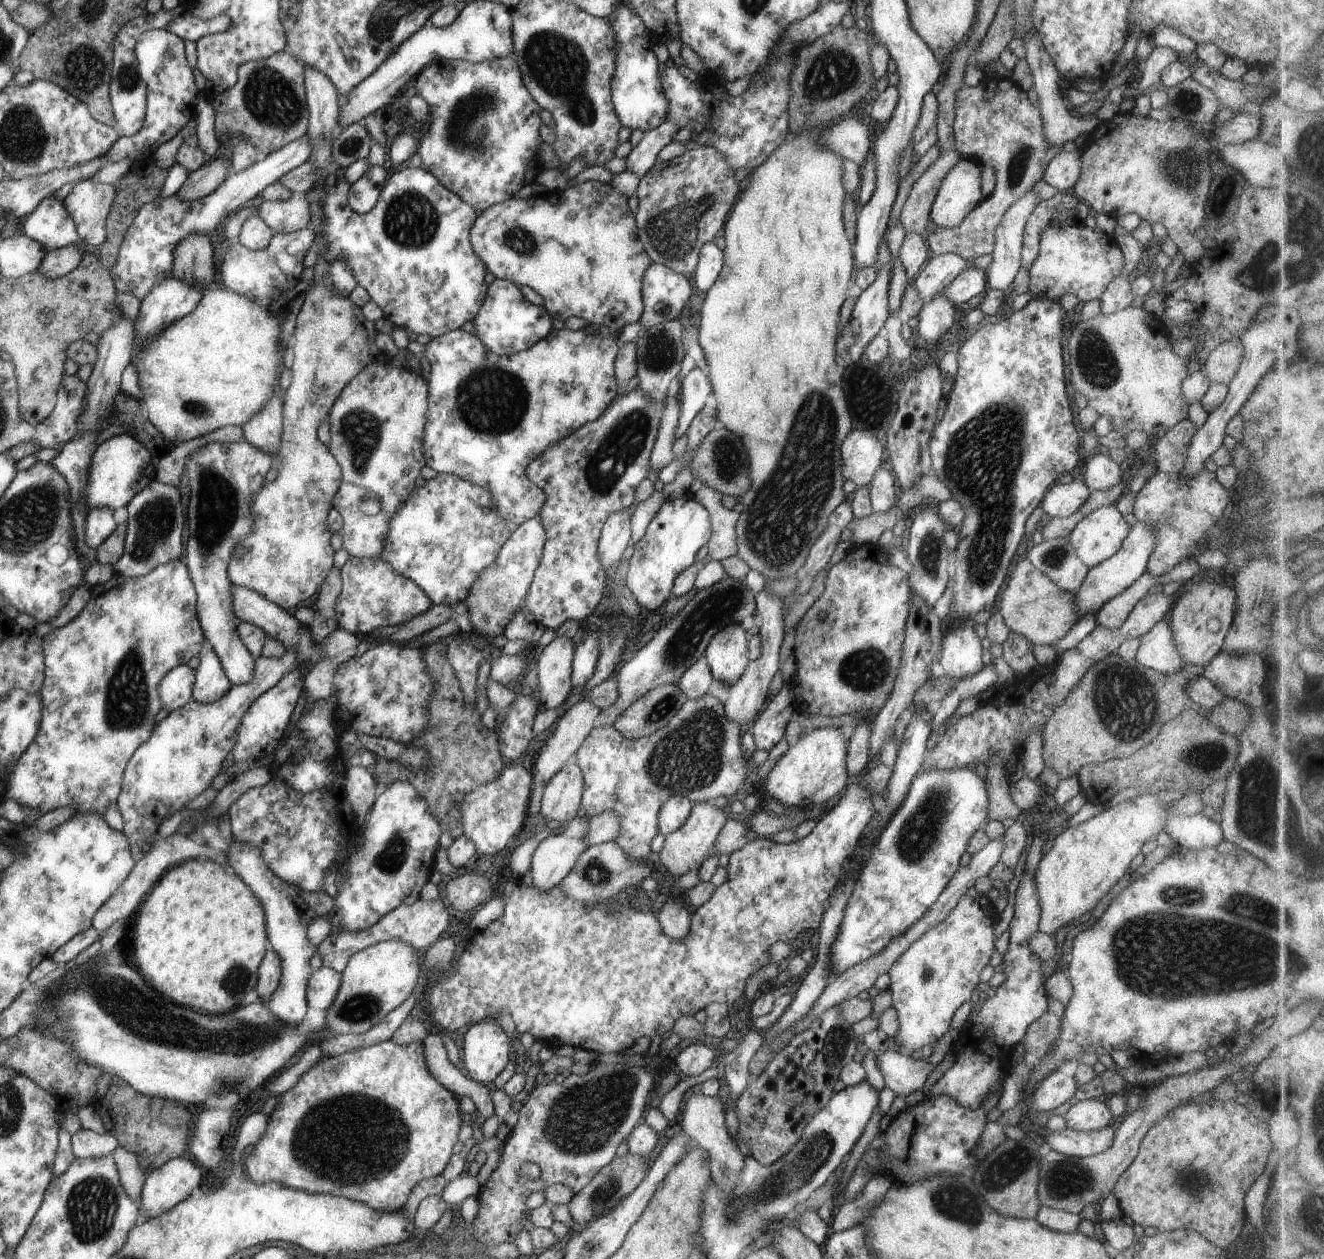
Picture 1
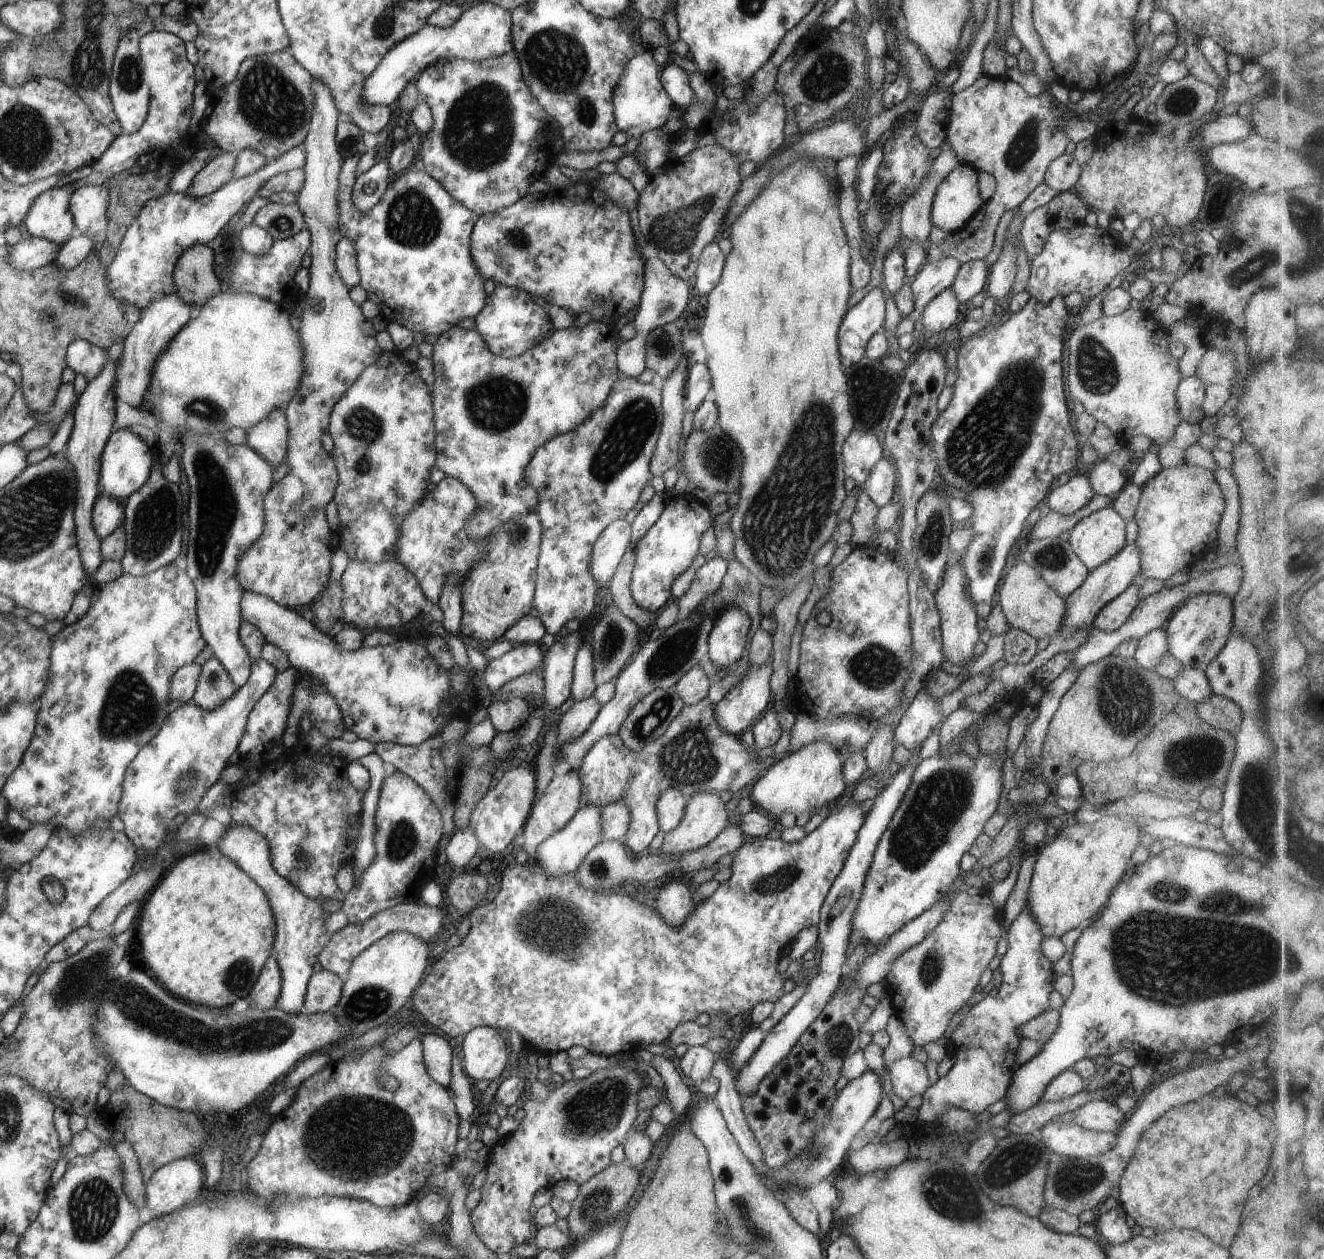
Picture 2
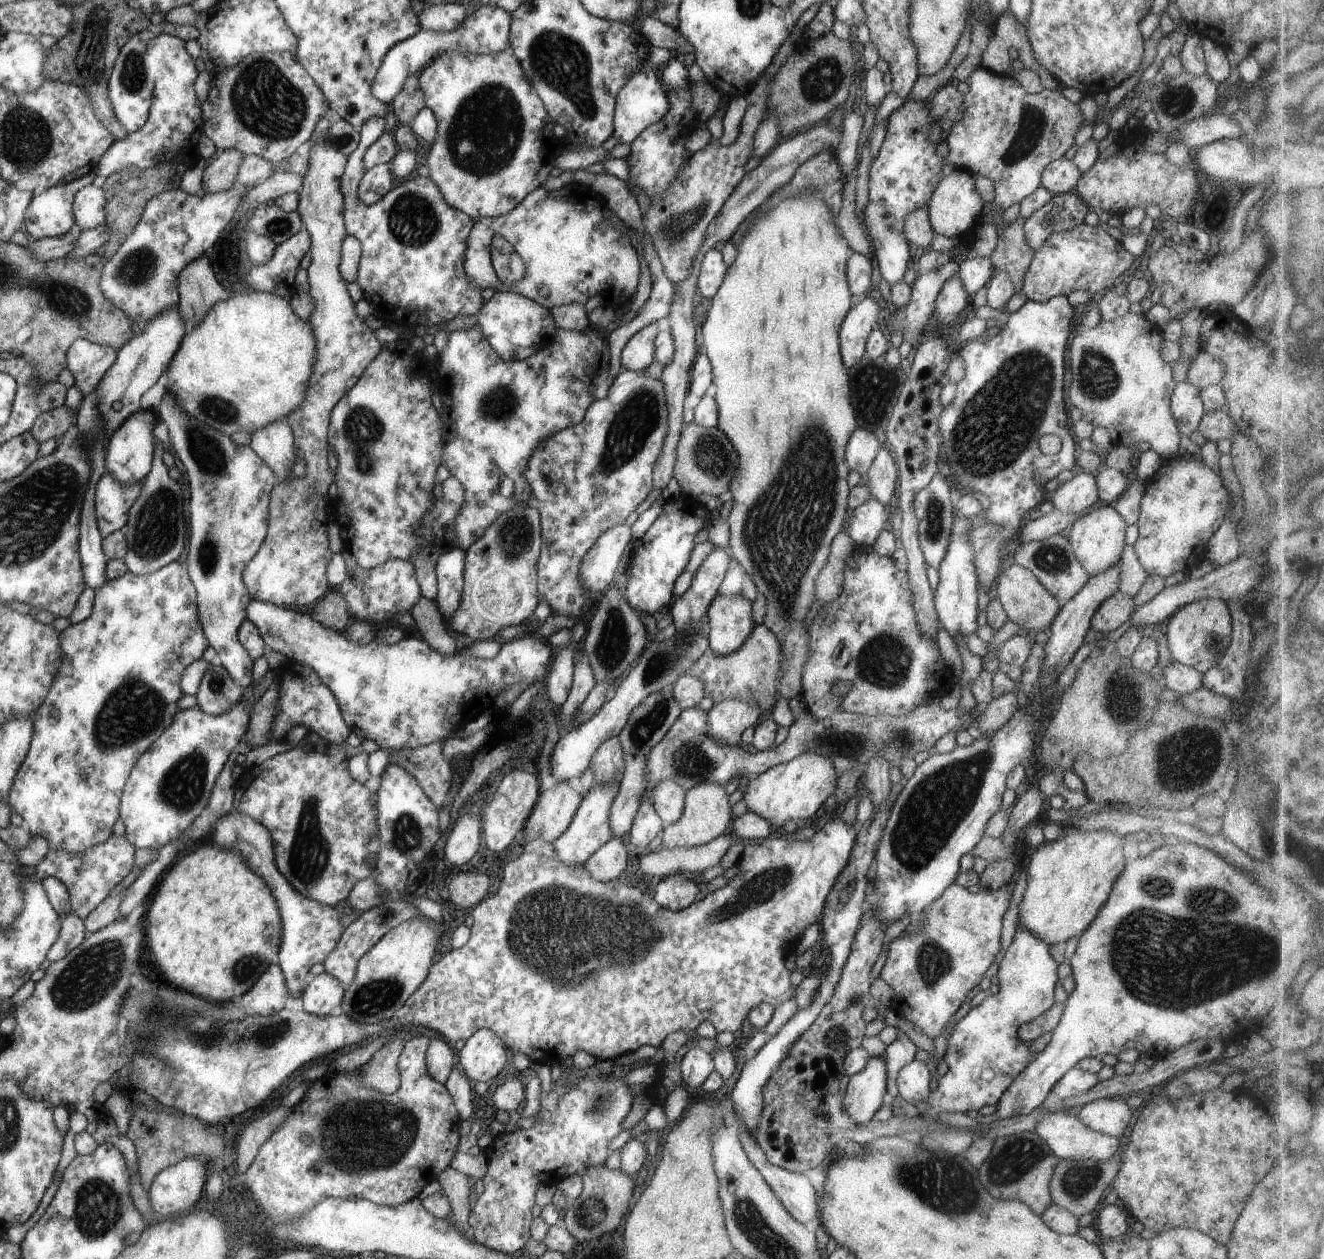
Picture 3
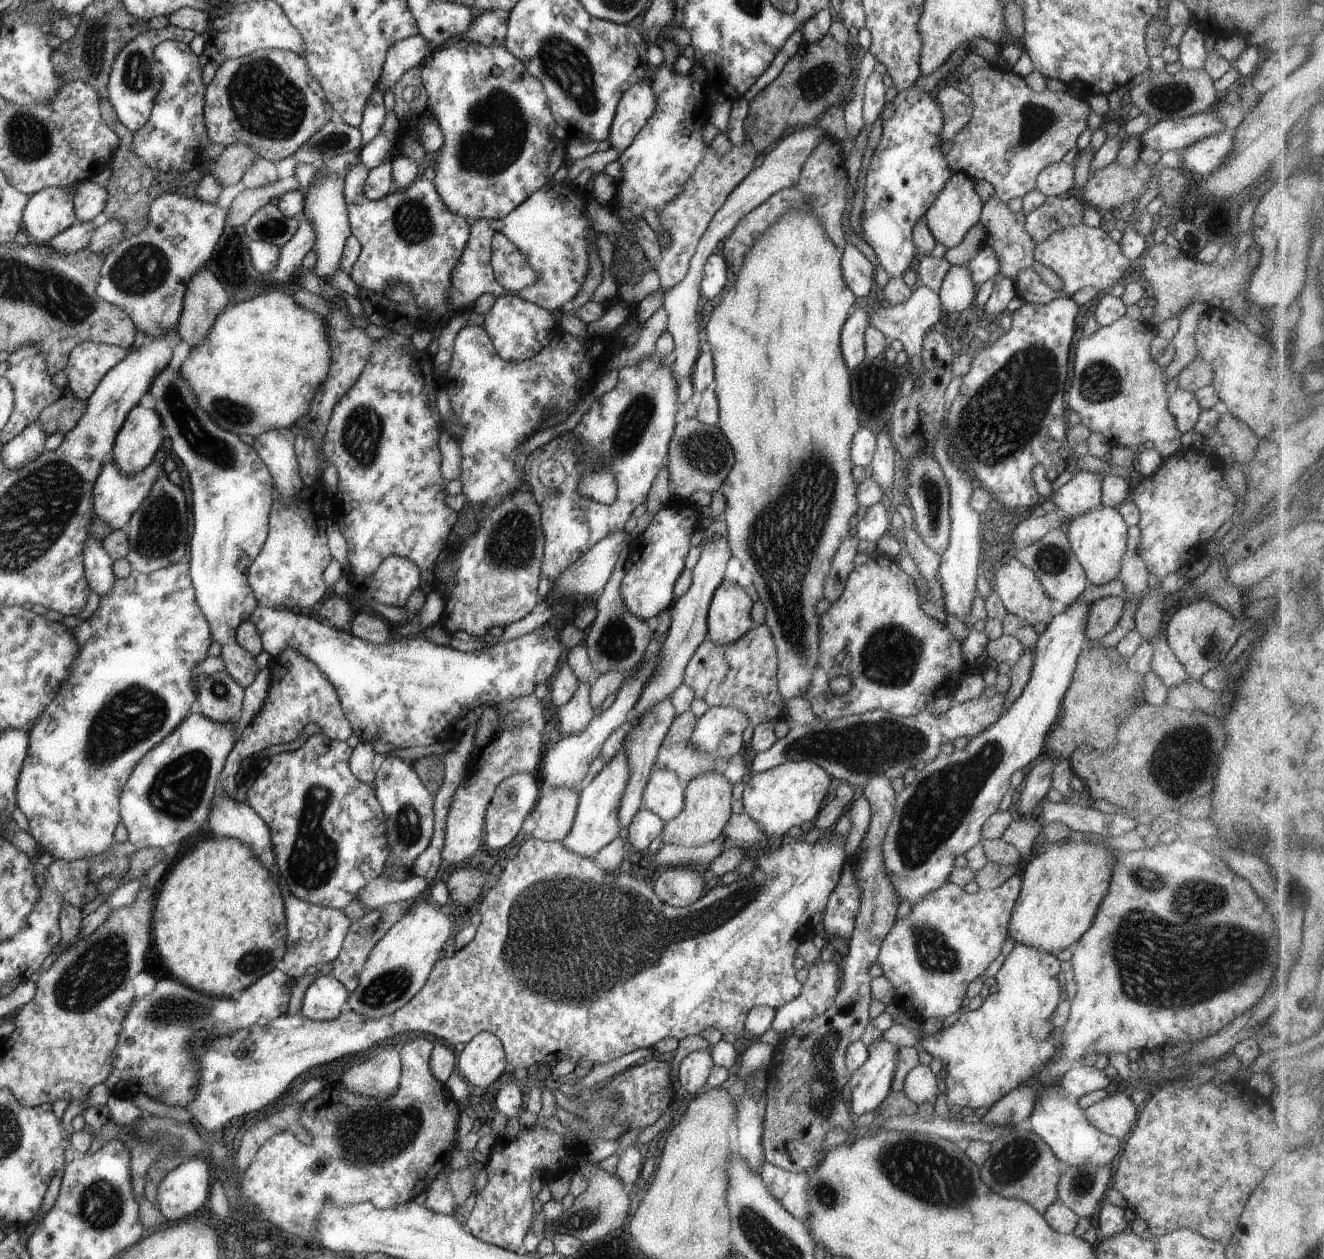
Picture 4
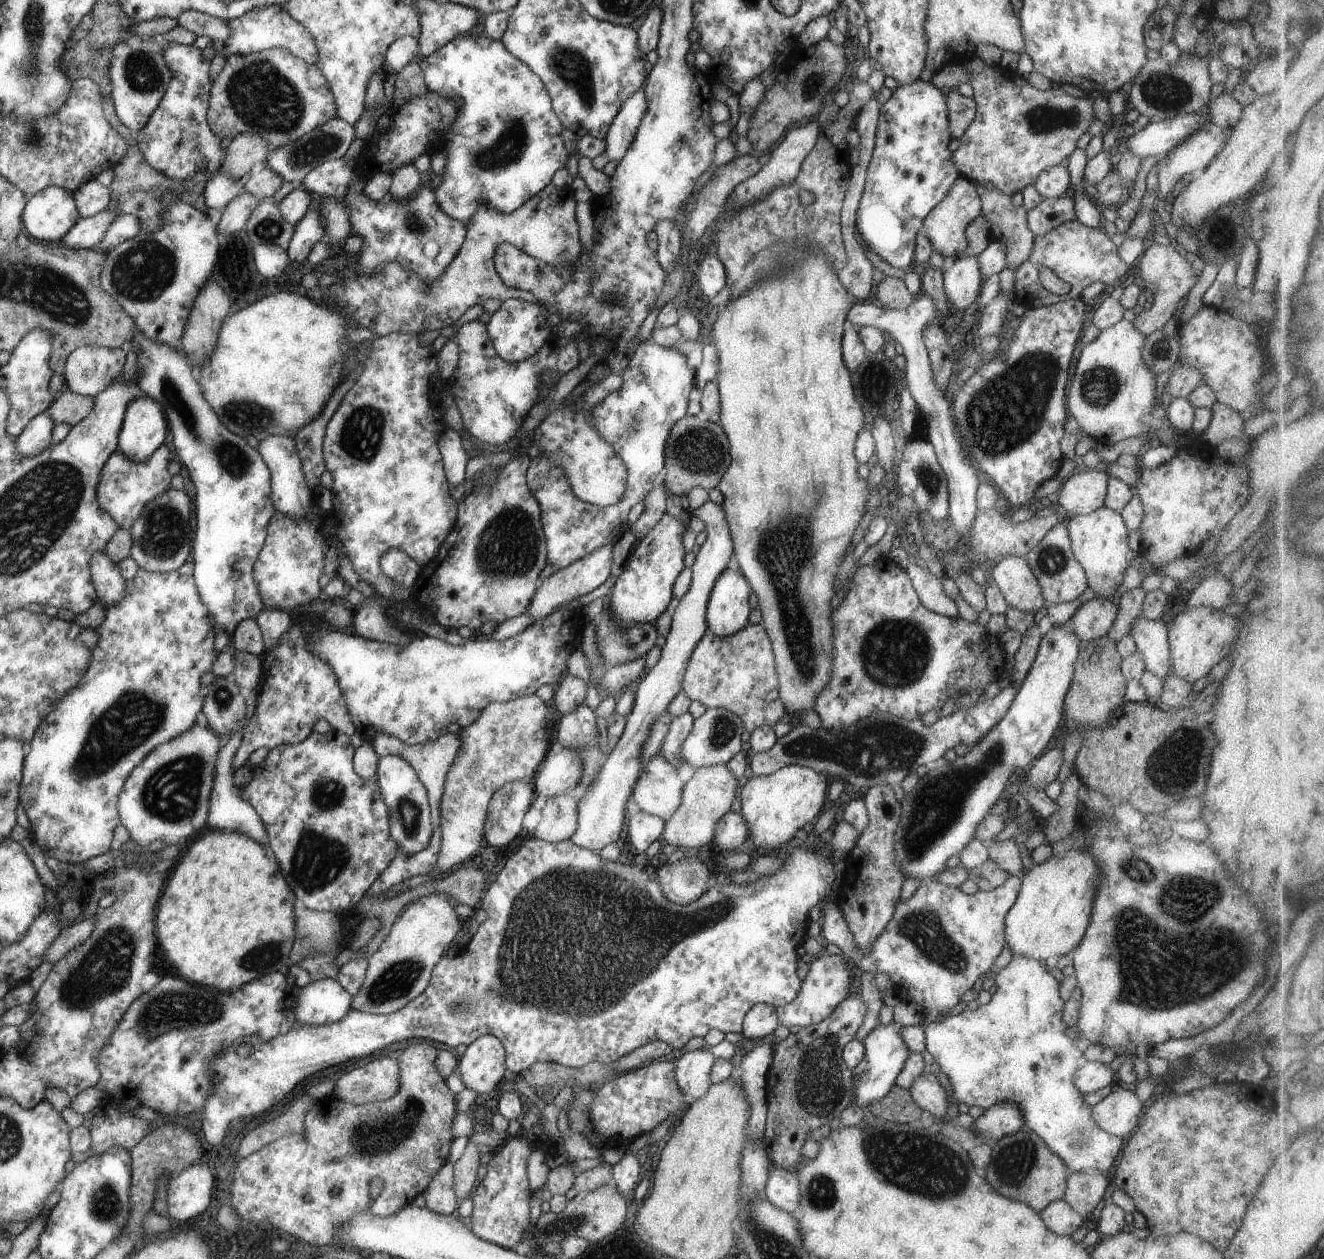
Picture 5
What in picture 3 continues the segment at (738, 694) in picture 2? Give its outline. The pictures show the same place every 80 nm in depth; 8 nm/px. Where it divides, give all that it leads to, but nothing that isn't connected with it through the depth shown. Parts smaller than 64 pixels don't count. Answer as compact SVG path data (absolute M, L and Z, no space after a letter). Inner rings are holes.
M723 700L707 712L707 734L726 745L741 744L742 732L762 720L762 710L755 701Z

